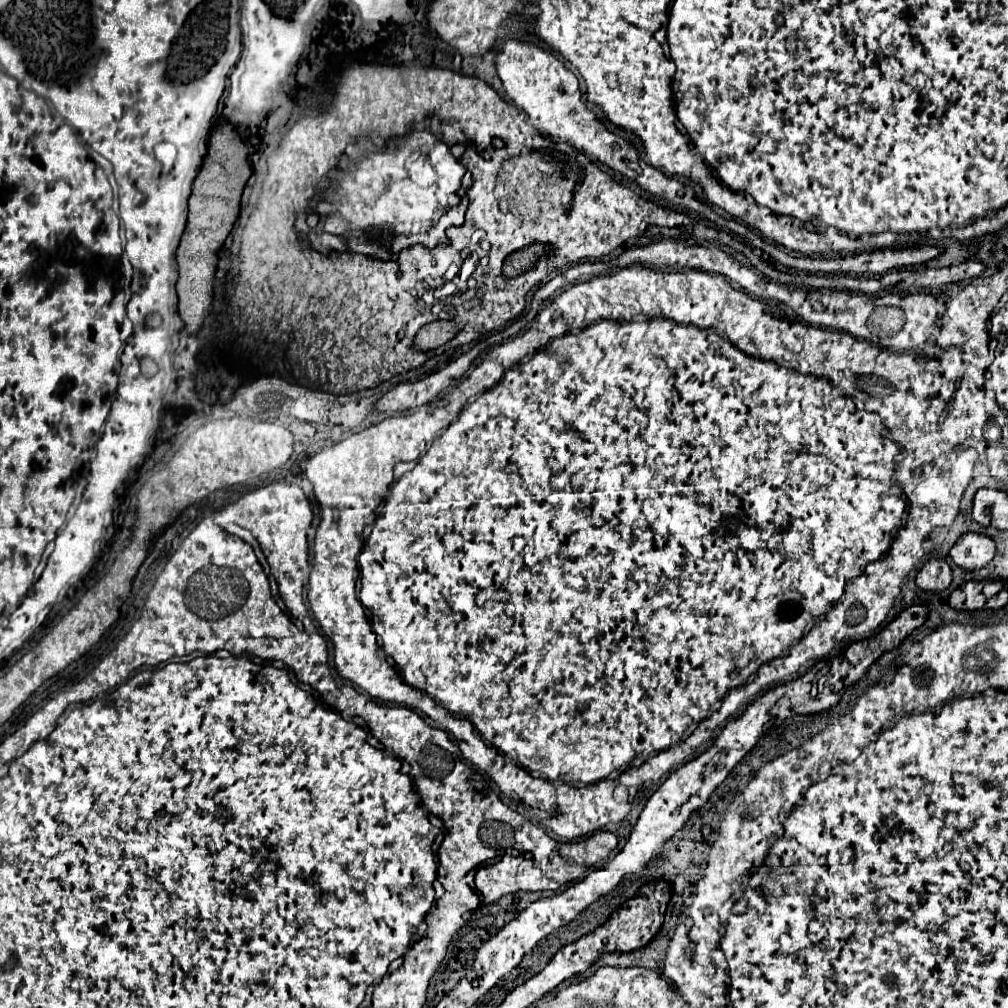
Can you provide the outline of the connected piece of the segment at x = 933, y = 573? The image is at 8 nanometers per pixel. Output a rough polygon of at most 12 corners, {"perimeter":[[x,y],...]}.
{"perimeter":[[931,558],[915,578],[917,586],[941,592],[951,584],[945,560]]}

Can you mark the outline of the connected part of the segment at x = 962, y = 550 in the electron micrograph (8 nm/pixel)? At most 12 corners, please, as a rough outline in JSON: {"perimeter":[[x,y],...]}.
{"perimeter":[[981,532],[963,534],[951,548],[961,568],[983,568],[995,542]]}

